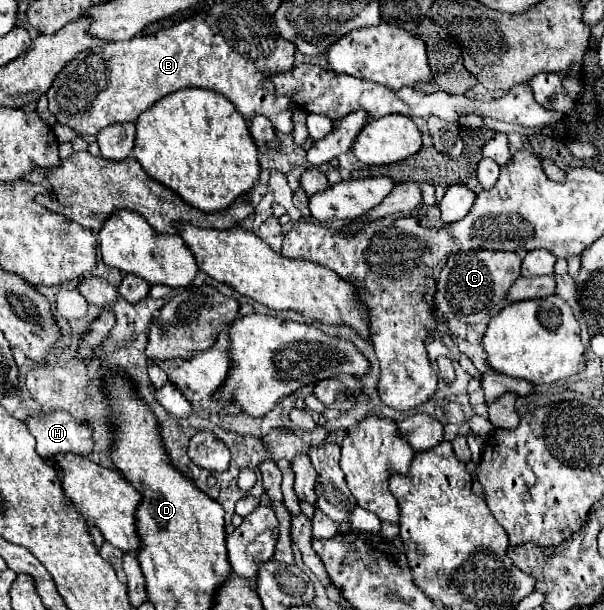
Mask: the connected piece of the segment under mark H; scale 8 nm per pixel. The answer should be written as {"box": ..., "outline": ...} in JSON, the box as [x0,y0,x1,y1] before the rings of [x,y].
{"box":[24,410,94,466],"outline":[[[54,410],[24,420],[30,434],[36,438],[38,454],[54,466],[56,454],[90,456],[94,450],[92,426],[78,422],[64,410]]]}

